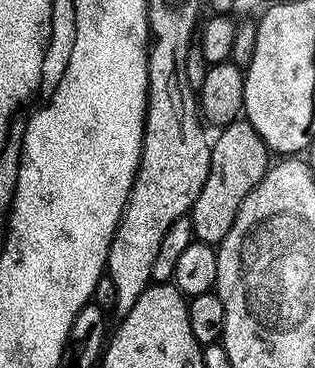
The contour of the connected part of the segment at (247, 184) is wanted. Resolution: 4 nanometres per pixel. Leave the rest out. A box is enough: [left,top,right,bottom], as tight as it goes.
[191,121,271,245]

